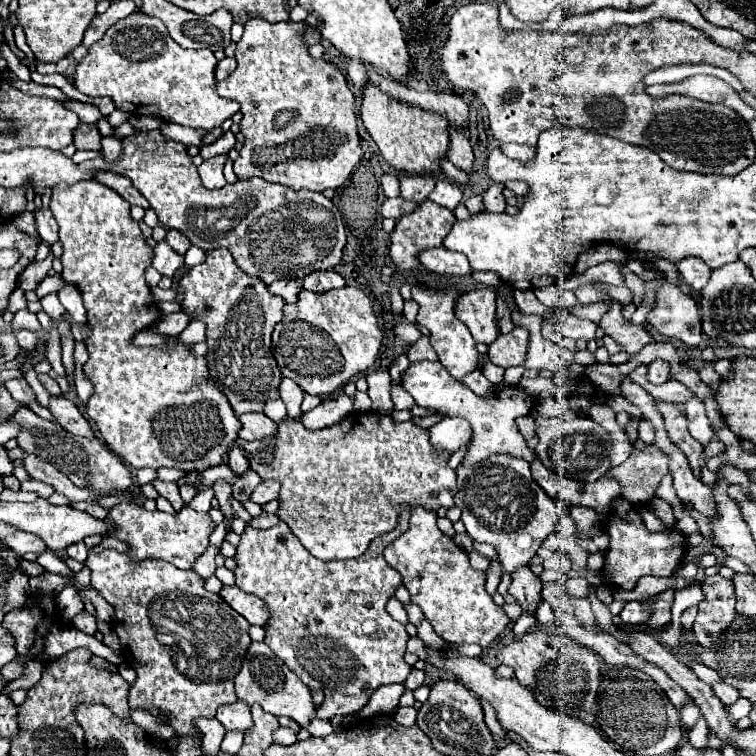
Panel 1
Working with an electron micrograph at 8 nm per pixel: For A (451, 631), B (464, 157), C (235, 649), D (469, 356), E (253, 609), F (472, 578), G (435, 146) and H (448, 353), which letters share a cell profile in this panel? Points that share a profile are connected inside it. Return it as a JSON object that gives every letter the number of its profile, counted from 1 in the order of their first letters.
{"A":1,"B":2,"C":3,"D":4,"E":5,"F":1,"G":6,"H":4}

